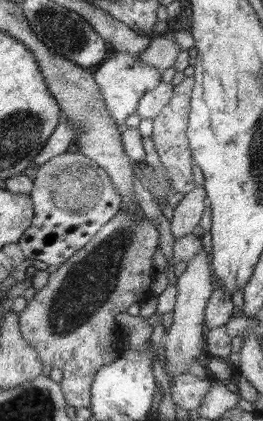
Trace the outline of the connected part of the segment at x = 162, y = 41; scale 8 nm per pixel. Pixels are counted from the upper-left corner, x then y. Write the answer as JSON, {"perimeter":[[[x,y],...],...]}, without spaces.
{"perimeter":[[[171,28],[164,35],[151,38],[150,44],[139,53],[140,61],[144,65],[156,68],[156,71],[160,71],[160,75],[162,75],[167,68],[175,64],[180,51],[179,46],[174,41],[175,33],[176,30]]]}

